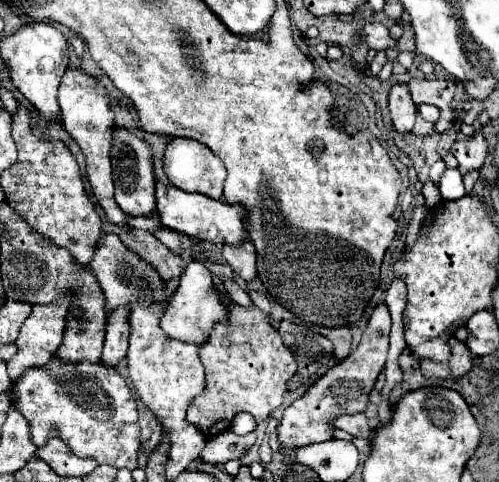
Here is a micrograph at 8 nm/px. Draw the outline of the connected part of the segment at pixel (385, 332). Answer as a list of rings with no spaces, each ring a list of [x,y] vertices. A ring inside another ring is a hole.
[[[385,303],[377,305],[365,331],[361,337],[361,343],[355,351],[351,351],[341,363],[331,367],[321,379],[317,379],[307,393],[297,399],[293,405],[289,405],[283,413],[281,425],[279,425],[279,441],[283,445],[293,447],[305,447],[311,443],[321,443],[331,439],[333,431],[333,419],[339,415],[353,415],[363,413],[369,401],[369,391],[375,385],[375,379],[379,377],[381,369],[385,367],[387,349],[389,349],[389,329],[391,329],[391,315]]]

